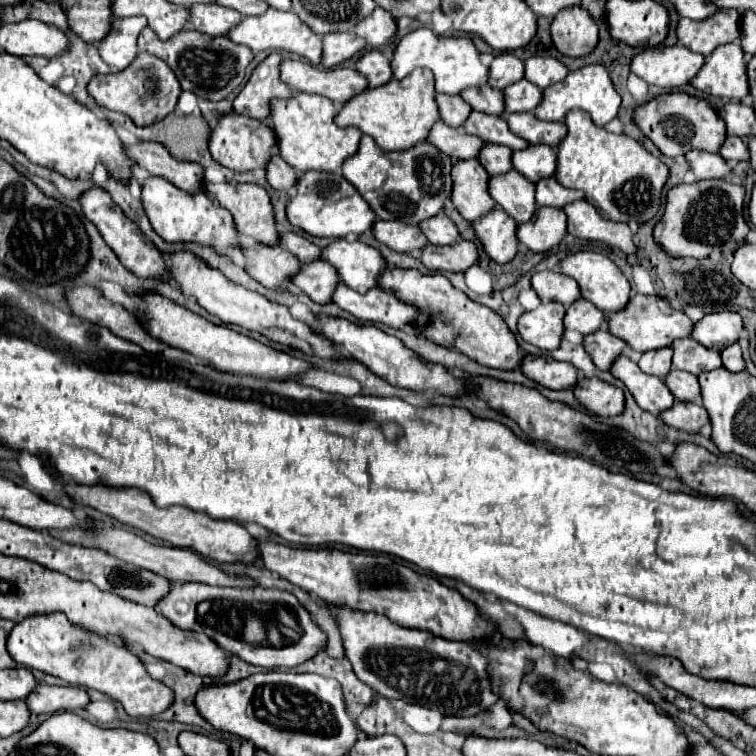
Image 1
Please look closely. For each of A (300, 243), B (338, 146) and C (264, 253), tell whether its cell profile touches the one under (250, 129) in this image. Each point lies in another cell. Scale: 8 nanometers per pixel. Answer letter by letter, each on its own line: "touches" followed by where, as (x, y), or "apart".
A: apart
B: touches (276, 139)
C: apart

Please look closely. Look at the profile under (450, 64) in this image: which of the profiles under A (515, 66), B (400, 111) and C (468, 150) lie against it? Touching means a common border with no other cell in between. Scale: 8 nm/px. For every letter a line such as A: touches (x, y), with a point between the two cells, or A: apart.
A: touches (488, 74)
B: touches (417, 68)
C: apart

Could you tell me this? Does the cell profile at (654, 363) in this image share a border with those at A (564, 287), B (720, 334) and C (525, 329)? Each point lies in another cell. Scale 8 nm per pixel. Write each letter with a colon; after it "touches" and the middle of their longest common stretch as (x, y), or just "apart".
A: apart
B: apart
C: apart

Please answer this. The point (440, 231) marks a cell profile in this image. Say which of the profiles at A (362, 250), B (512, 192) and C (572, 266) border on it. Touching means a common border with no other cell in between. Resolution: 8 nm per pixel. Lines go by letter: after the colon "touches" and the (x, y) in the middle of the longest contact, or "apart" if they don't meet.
A: apart
B: apart
C: apart

